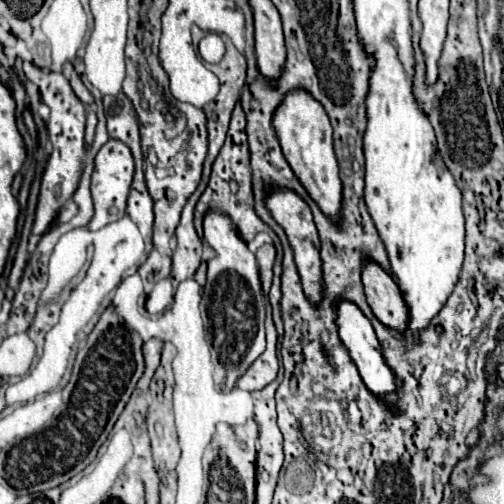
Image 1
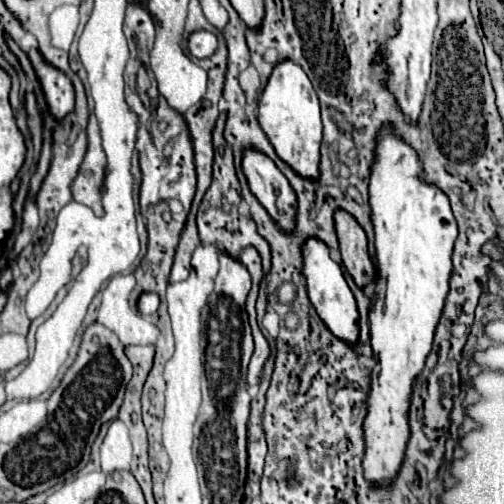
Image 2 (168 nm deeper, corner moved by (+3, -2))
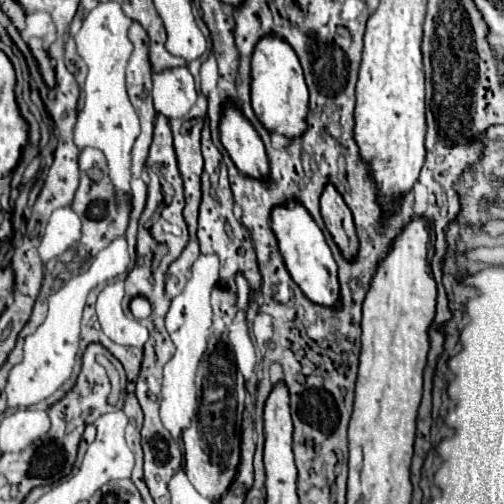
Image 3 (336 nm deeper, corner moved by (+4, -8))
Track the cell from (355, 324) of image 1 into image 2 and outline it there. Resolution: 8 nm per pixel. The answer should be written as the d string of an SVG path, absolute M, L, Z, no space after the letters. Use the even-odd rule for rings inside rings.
M311 236L303 242L301 246L303 252L303 270L301 274L307 280L307 294L311 304L315 306L319 318L325 322L325 326L341 340L353 344L357 340L357 304L353 298L353 292L349 290L345 278L343 278L343 270L337 262L331 260L329 256L329 248L323 240Z

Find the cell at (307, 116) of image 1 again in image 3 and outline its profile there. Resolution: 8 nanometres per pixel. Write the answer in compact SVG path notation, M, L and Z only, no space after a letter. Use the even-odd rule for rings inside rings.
M276 36L262 38L252 56L252 108L256 118L268 128L268 132L296 140L308 130L308 98L302 66L290 44Z

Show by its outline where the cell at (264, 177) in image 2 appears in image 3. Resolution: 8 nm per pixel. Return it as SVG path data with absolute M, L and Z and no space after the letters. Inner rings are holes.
M224 108L220 136L222 146L228 150L232 162L244 176L252 176L254 180L268 180L268 156L264 144L238 108Z

